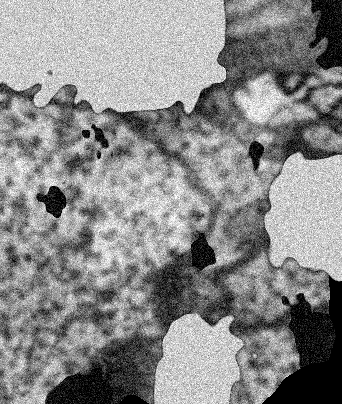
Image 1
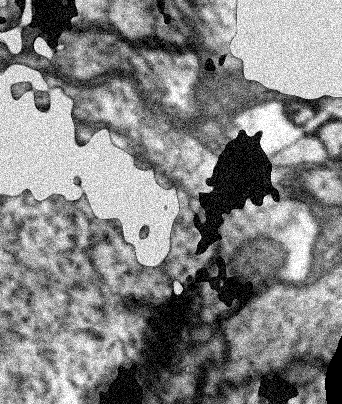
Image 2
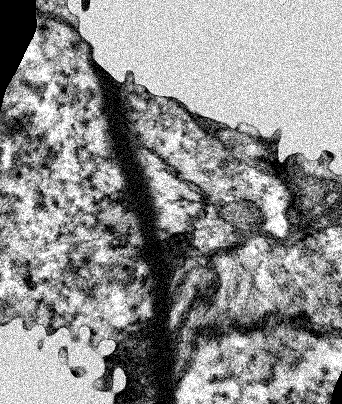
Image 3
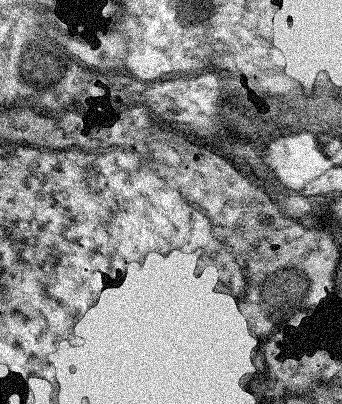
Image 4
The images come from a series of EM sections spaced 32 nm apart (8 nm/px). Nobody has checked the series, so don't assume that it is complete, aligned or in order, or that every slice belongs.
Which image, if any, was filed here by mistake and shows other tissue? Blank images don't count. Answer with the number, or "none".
none

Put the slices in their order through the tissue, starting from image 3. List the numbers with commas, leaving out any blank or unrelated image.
3, 1, 4, 2

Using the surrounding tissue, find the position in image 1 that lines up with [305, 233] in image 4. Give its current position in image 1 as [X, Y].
[273, 165]

